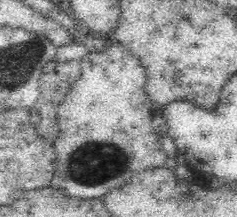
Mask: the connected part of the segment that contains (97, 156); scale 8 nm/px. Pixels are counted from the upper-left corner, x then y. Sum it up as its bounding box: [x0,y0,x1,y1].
[54,42,167,199]

